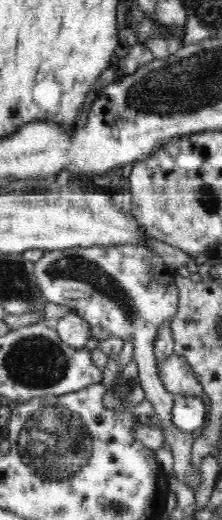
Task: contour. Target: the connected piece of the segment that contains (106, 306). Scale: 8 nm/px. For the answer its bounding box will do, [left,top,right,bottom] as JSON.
[33,244,201,491]

